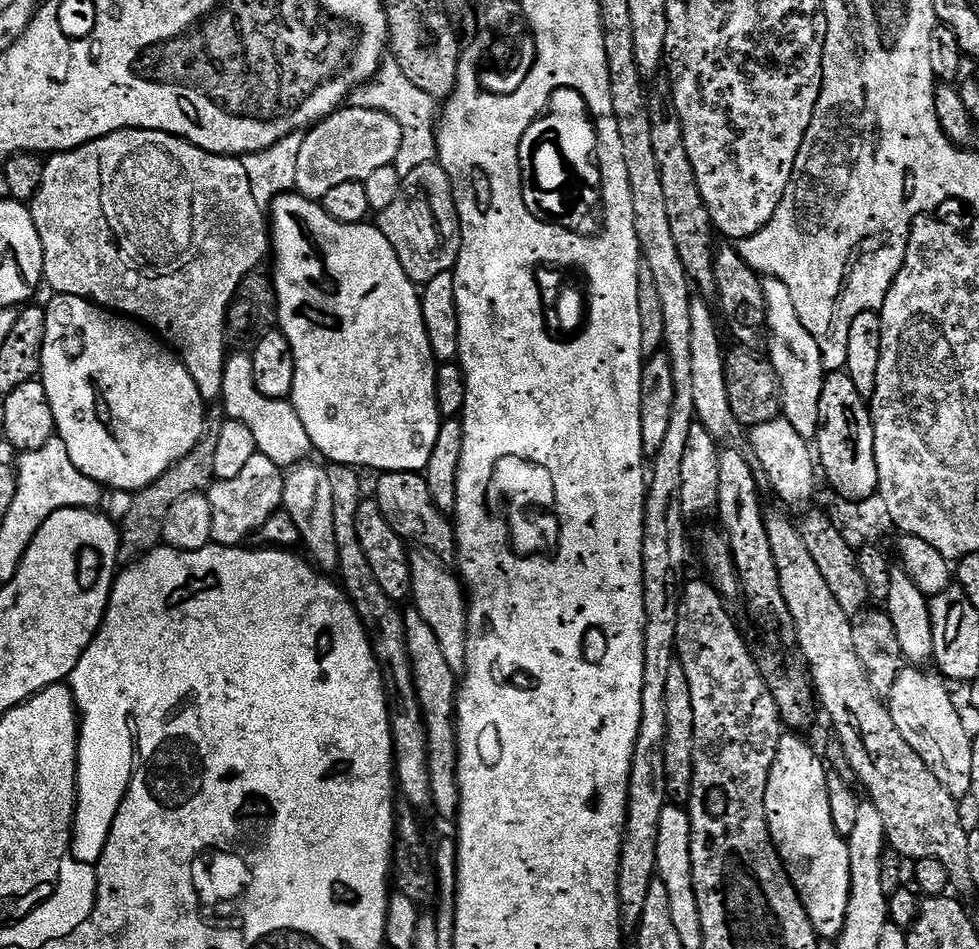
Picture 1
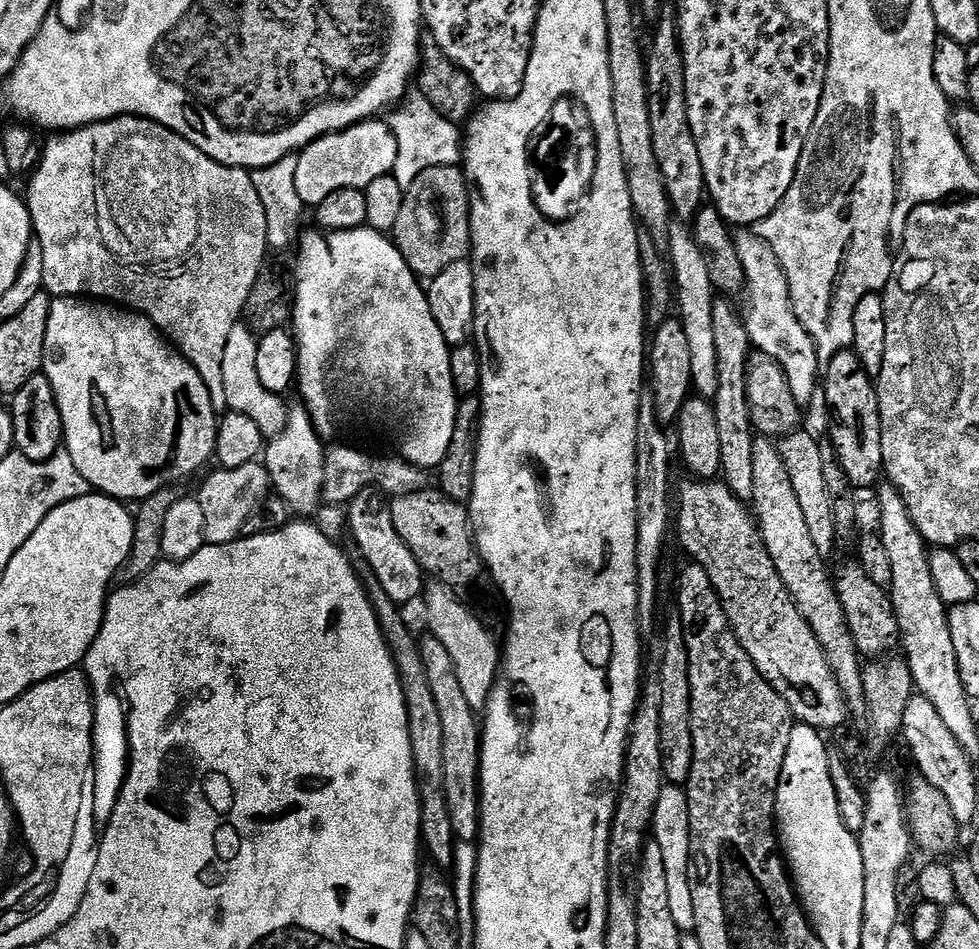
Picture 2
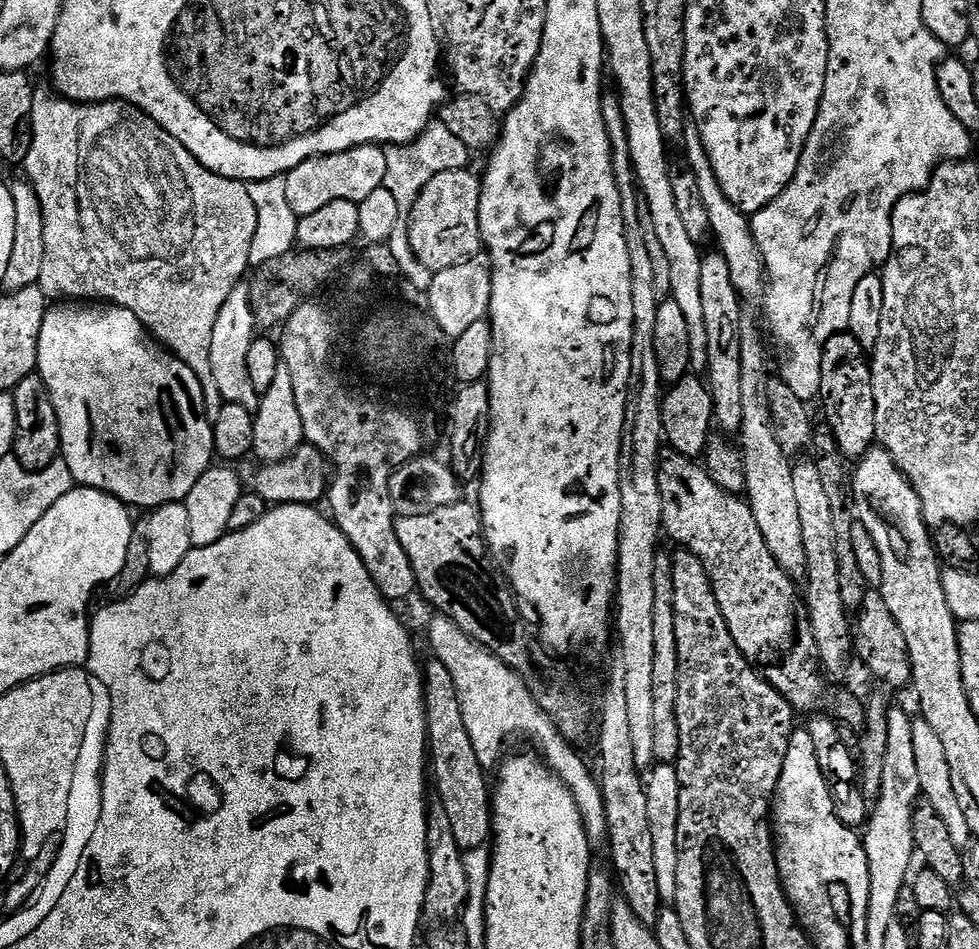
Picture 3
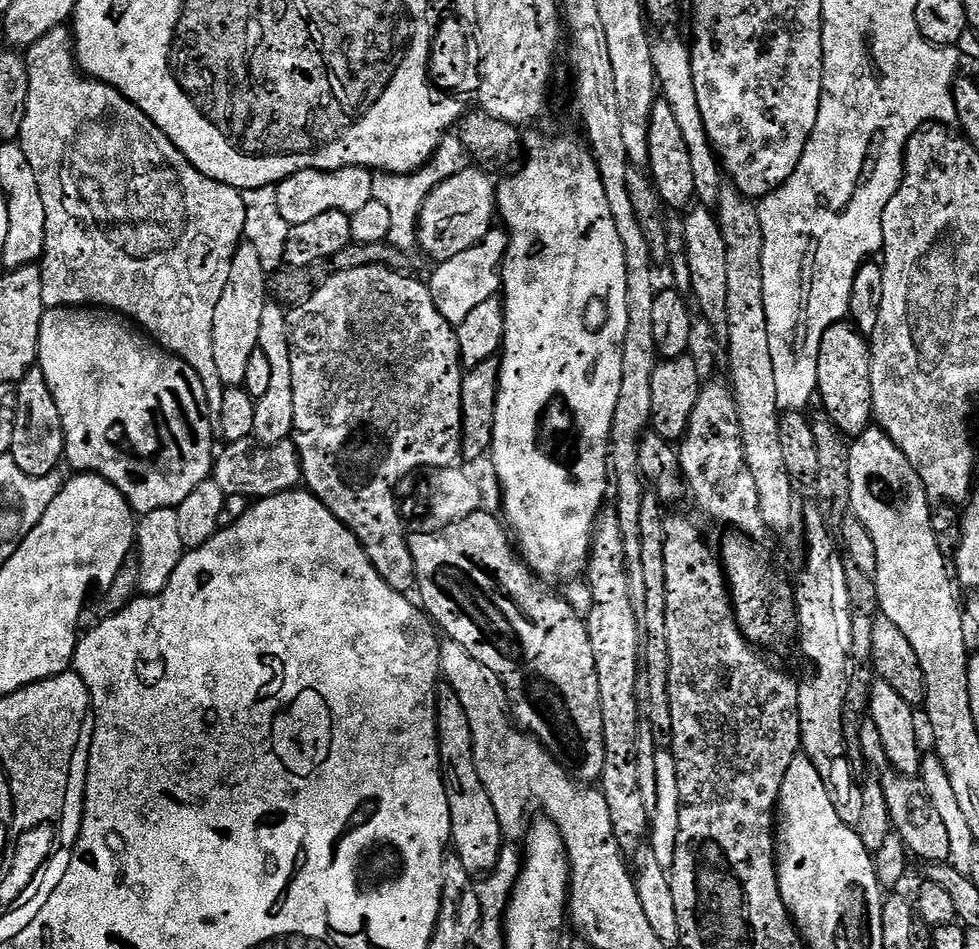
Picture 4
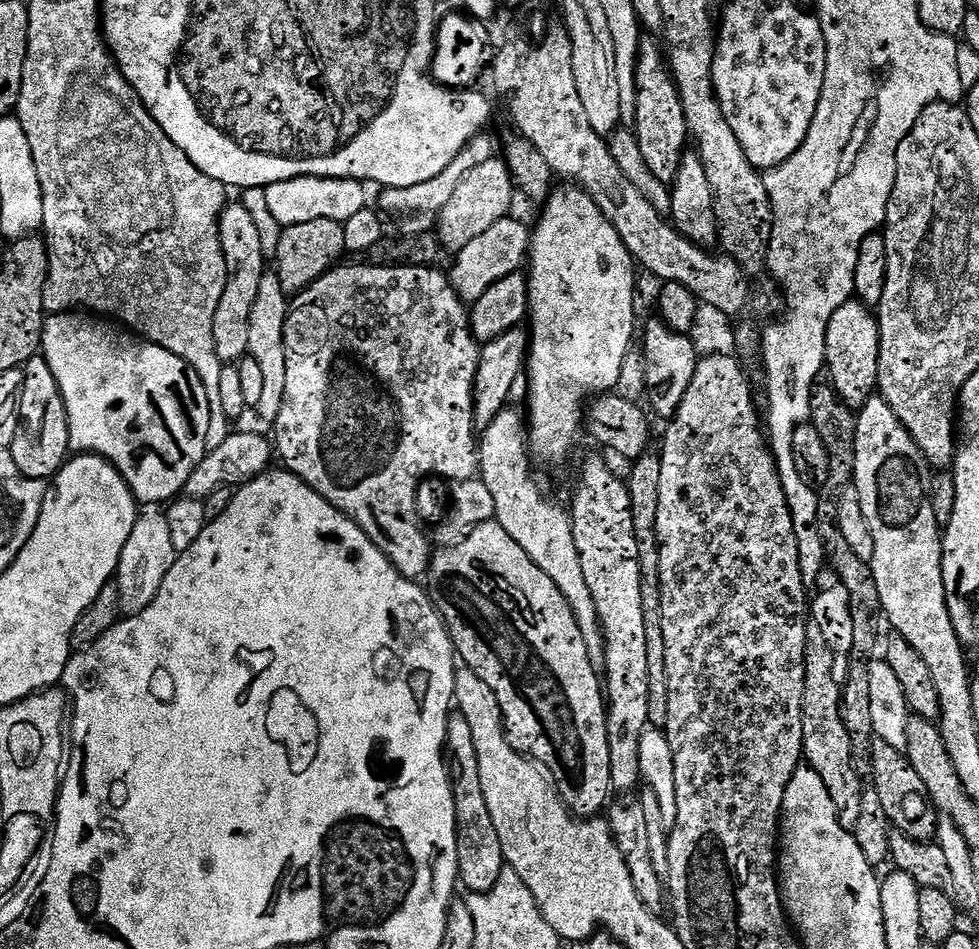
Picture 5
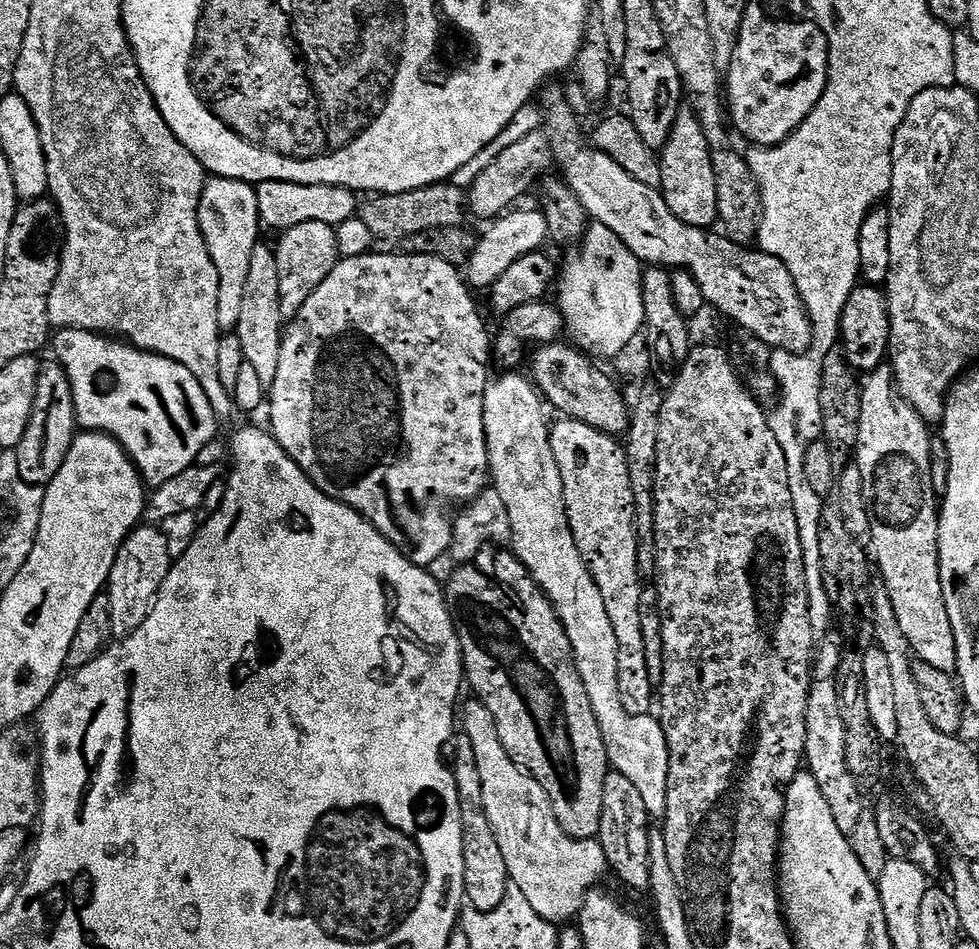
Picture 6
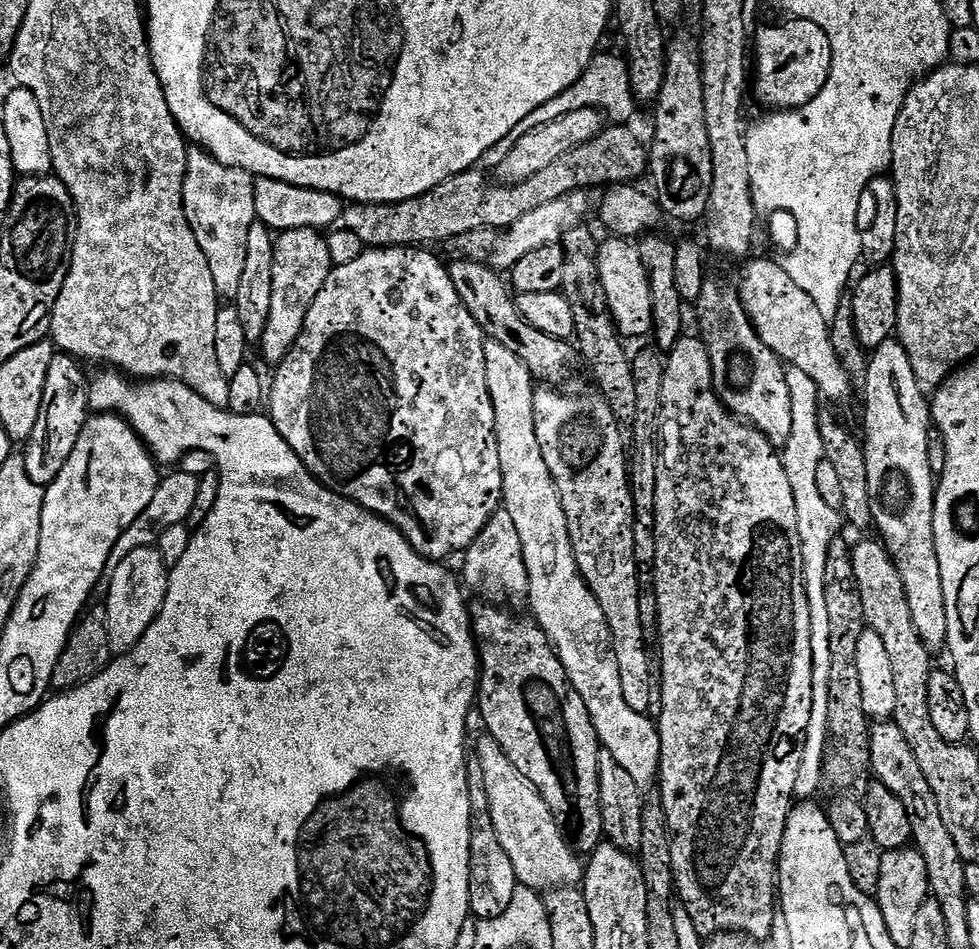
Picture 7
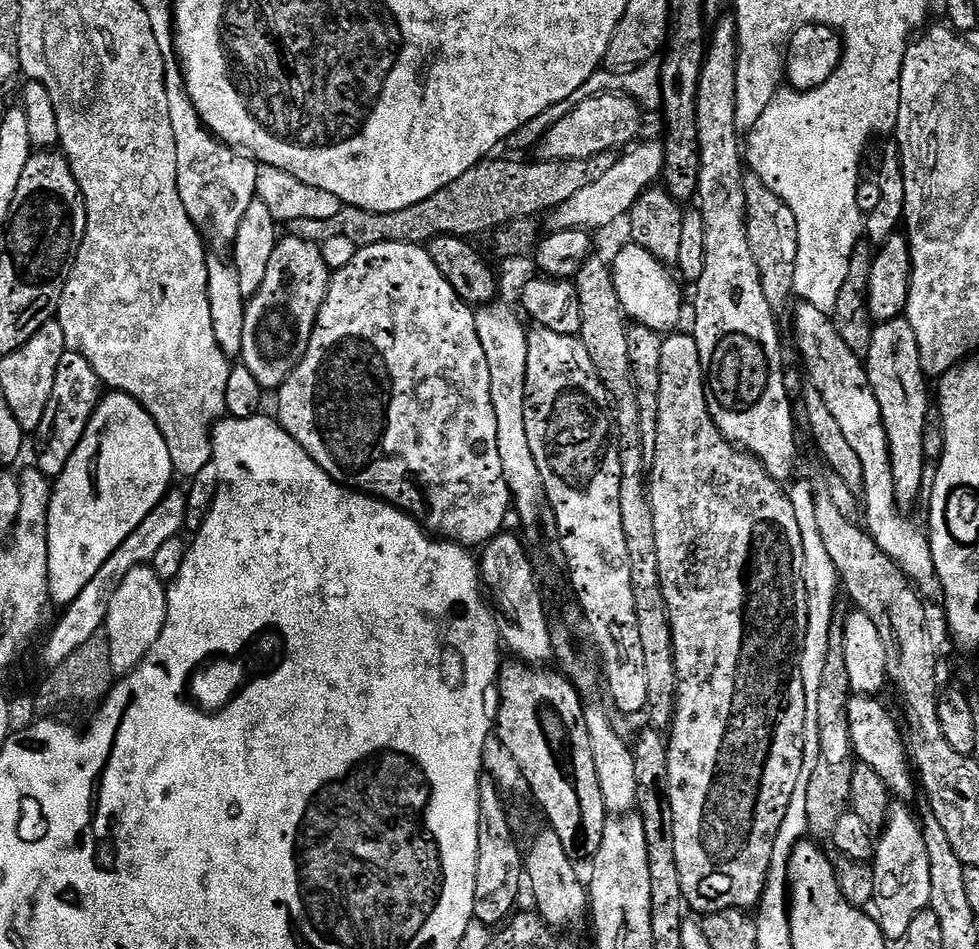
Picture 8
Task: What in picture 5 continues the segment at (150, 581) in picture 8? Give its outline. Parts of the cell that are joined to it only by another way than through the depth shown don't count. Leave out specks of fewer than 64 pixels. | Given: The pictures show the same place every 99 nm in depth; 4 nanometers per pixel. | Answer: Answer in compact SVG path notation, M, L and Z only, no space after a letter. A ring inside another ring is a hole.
M160 510L141 511L134 522L134 530L130 530L130 538L126 538L126 546L122 546L122 558L114 577L120 595L121 613L138 616L142 610L146 610L146 606L154 602L166 574L170 574L170 566L174 566L177 555L174 542L170 539L167 515Z

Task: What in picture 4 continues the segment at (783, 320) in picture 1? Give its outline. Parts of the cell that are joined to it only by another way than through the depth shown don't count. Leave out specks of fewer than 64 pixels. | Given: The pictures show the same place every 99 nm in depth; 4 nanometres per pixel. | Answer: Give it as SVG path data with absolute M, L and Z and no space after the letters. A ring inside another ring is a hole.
M660 30L651 37L652 61L656 67L656 79L663 99L670 102L674 109L674 118L686 137L686 146L690 149L690 163L694 170L694 190L701 205L716 206L720 203L720 191L726 186L722 175L722 165L712 147L710 138L702 122L702 110L698 110L698 94L694 90L694 70L692 69L692 50L687 39L684 40L676 30Z

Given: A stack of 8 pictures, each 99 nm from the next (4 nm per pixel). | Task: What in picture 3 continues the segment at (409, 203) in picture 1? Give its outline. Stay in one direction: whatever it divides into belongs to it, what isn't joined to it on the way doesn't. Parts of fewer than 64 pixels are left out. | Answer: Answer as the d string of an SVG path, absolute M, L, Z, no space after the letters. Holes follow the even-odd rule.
M459 168L446 170L430 178L426 182L426 190L418 194L418 202L414 202L412 211L407 213L406 223L410 234L410 244L414 246L414 254L422 266L426 266L432 273L450 270L450 266L458 266L467 260L475 260L481 255L482 241L480 239L480 186L482 180L472 170Z

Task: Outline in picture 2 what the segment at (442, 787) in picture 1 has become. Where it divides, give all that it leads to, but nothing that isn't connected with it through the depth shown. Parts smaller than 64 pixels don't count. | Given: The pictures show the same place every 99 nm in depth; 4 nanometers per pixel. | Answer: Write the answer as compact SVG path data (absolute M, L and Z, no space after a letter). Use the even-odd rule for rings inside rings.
M425 635L419 641L422 662L426 666L426 682L430 682L430 690L434 693L434 702L438 705L438 718L442 720L442 778L446 806L450 810L450 826L454 826L457 841L472 842L480 835L480 734L478 716L462 695L462 686L458 686L458 674L454 674L454 661L446 651L446 646L438 642L438 638Z

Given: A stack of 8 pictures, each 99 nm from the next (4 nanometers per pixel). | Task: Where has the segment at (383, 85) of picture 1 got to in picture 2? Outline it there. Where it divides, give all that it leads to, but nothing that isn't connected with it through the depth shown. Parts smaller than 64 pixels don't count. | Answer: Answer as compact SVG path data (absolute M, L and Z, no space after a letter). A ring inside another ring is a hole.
M409 95L403 107L396 111L391 113L393 116L392 120L390 119L392 133L398 142L398 162L394 162L392 175L403 188L407 190L414 182L414 178L418 178L418 174L422 174L422 170L430 170L438 166L454 168L461 163L461 129L454 122L442 118L442 114L438 114L438 110L434 110L434 106L430 106L430 102L425 96Z

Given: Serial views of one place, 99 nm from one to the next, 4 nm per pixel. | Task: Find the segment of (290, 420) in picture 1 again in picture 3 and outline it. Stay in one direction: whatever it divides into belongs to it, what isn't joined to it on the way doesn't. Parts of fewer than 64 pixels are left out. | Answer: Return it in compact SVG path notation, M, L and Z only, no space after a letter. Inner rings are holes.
M241 282L226 298L222 310L218 310L218 322L214 322L214 338L210 338L210 370L214 370L214 382L218 385L218 394L222 394L225 404L241 404L246 410L255 413L260 407L260 396L250 382L250 374L246 366L246 358L250 354L250 346L257 339L258 329L252 313L252 294L247 283Z

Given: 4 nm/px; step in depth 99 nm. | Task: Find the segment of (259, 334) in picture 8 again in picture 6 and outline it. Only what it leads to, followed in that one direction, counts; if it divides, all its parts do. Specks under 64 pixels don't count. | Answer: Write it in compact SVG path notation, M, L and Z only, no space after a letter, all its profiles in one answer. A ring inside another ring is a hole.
M302 222L302 226L283 229L281 238L274 244L278 262L278 298L280 299L280 316L291 322L298 310L306 306L306 298L326 282L326 278L338 263L336 250L336 229L326 222Z

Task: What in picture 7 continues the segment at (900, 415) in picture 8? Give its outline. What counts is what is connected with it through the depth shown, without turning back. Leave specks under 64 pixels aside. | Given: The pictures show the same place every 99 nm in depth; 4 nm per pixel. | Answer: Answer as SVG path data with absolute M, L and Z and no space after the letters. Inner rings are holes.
M890 338L886 342L882 342L882 346L878 346L871 353L864 376L864 436L862 435L862 447L864 450L864 462L866 464L866 482L868 483L868 493L870 494L870 510L872 511L872 523L875 531L880 531L879 539L887 549L889 556L896 565L896 570L900 575L906 602L910 608L910 618L913 622L913 628L917 635L920 636L921 643L928 650L933 648L943 649L948 643L948 631L946 630L946 602L942 598L942 574L938 570L938 554L934 546L934 502L936 501L936 485L937 481L932 475L932 467L930 466L930 458L928 457L928 433L930 431L930 404L925 395L920 391L914 372L910 366L910 360L906 354L904 347L900 345L900 341Z

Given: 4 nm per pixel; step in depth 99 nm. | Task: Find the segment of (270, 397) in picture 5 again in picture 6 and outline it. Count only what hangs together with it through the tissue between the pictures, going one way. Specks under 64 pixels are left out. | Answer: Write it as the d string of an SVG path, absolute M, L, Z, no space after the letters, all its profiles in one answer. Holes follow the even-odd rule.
M267 243L254 246L254 255L250 258L250 274L246 278L246 291L242 297L242 315L234 329L234 334L242 342L244 362L254 366L262 381L264 389L271 389L274 374L278 374L278 354L280 338L286 321L280 316L280 299L278 298L278 262L276 253Z

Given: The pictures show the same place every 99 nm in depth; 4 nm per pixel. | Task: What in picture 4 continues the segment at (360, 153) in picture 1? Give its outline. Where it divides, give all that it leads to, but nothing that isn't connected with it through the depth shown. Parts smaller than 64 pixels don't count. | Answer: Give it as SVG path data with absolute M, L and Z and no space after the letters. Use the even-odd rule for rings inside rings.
M307 168L295 172L293 176L287 176L275 185L278 209L290 225L310 222L310 218L318 218L318 214L326 214L330 210L349 214L357 212L373 199L372 177L373 173L367 168L339 168L333 172L319 172Z

